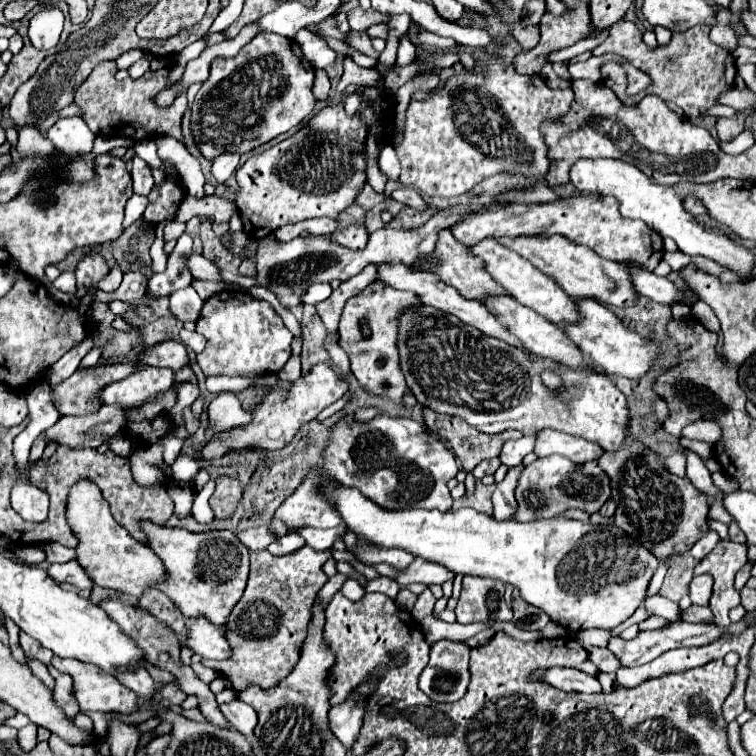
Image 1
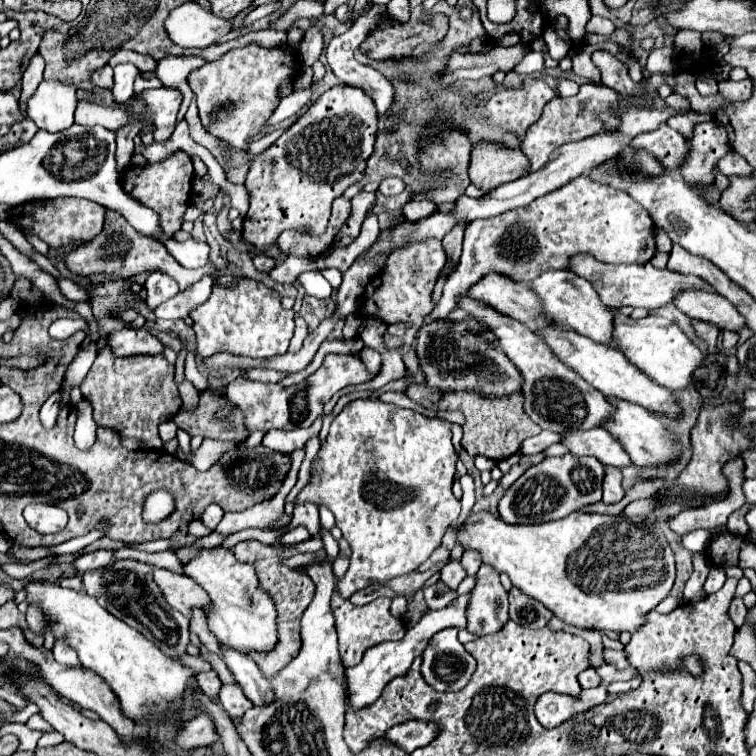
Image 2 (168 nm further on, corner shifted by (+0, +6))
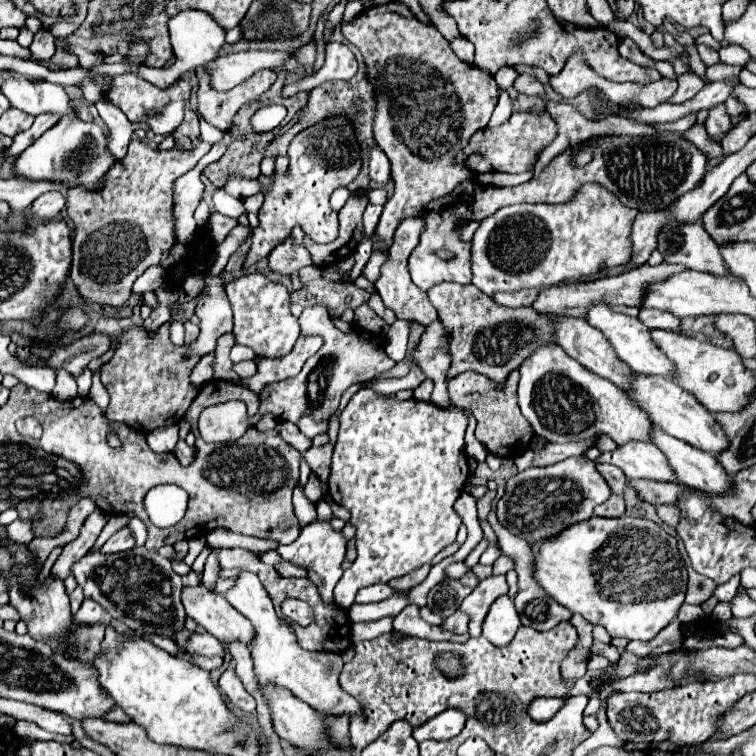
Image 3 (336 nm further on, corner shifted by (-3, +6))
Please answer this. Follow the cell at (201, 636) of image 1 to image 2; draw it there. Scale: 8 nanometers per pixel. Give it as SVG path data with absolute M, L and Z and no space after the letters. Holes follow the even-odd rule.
M221 644L221 650L223 650L225 664L233 672L233 676L239 682L239 686L243 688L245 696L253 704L269 704L273 700L273 694L269 690L269 680L261 676L257 664L247 654L243 654L231 646Z

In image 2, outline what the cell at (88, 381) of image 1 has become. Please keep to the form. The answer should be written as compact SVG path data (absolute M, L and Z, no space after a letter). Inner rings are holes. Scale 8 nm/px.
M109 346L97 352L97 358L81 382L81 394L93 406L95 422L103 428L115 428L123 438L137 438L143 448L163 448L157 434L157 424L171 420L179 408L181 398L173 382L175 366L163 356L127 356L119 358Z

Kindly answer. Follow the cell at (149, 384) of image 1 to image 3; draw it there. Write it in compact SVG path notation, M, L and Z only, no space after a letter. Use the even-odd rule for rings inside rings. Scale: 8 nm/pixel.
M172 320L172 324L170 324L170 340L176 346L184 344L184 322L182 320Z

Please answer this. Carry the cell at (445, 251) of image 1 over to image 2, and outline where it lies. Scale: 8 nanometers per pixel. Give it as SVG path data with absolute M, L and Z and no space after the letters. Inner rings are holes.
M487 274L479 284L473 284L469 288L469 296L481 302L491 304L501 314L513 316L515 320L523 322L527 328L535 330L533 318L545 316L539 304L539 298L527 288L525 282L511 280L503 274Z

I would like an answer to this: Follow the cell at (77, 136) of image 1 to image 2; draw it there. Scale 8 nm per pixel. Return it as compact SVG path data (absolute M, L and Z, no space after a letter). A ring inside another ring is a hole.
M43 80L31 100L29 118L47 132L61 132L75 124L75 86L61 84L59 80Z

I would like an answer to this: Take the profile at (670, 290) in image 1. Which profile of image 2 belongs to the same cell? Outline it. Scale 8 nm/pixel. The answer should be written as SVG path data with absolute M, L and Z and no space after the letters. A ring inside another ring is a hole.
M689 288L687 292L675 296L673 304L689 318L711 322L721 330L739 330L743 326L743 318L733 304L715 292L699 292L699 288Z

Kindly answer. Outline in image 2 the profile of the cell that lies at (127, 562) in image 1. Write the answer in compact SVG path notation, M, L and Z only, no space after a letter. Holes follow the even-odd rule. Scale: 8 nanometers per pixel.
M153 566L151 570L155 584L161 588L167 604L179 612L183 612L187 618L191 618L191 608L205 608L209 606L207 592L189 576L175 574L171 570Z

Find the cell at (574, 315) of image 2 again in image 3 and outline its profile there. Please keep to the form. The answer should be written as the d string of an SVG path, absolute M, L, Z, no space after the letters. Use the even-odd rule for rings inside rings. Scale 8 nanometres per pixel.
M596 302L590 310L588 310L588 322L598 328L608 342L614 346L616 354L634 370L634 372L644 372L646 376L666 376L672 378L674 376L674 366L670 364L670 360L666 360L666 354L656 348L650 330L638 320L638 318L630 318L624 314L616 314L610 310L610 306L606 306L604 302Z

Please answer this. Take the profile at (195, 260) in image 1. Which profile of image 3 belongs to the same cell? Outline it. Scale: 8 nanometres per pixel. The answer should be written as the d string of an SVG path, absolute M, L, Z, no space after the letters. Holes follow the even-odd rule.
M74 114L56 122L30 148L26 148L24 154L16 160L14 170L18 176L28 180L54 180L86 188L100 188L100 180L112 164L114 158L106 150L106 136L102 128L96 124L86 124L78 118L78 114Z

